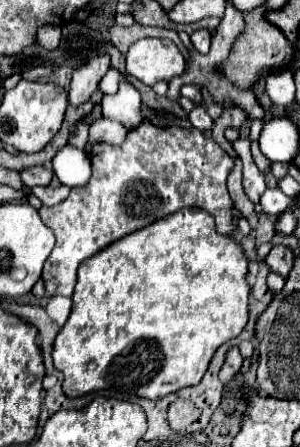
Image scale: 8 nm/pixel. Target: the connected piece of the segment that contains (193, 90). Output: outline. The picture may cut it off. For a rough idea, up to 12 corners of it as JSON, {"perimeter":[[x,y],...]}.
{"perimeter":[[193,83],[183,85],[179,95],[203,105],[201,87]]}

